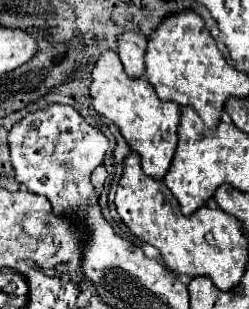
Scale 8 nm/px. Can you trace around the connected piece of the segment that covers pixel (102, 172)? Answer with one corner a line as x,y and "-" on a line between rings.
99,165
99,167
91,173
91,183
93,183
93,187
95,187
97,195
101,193
101,189
103,189
103,181
105,181
106,177
107,171
103,165

